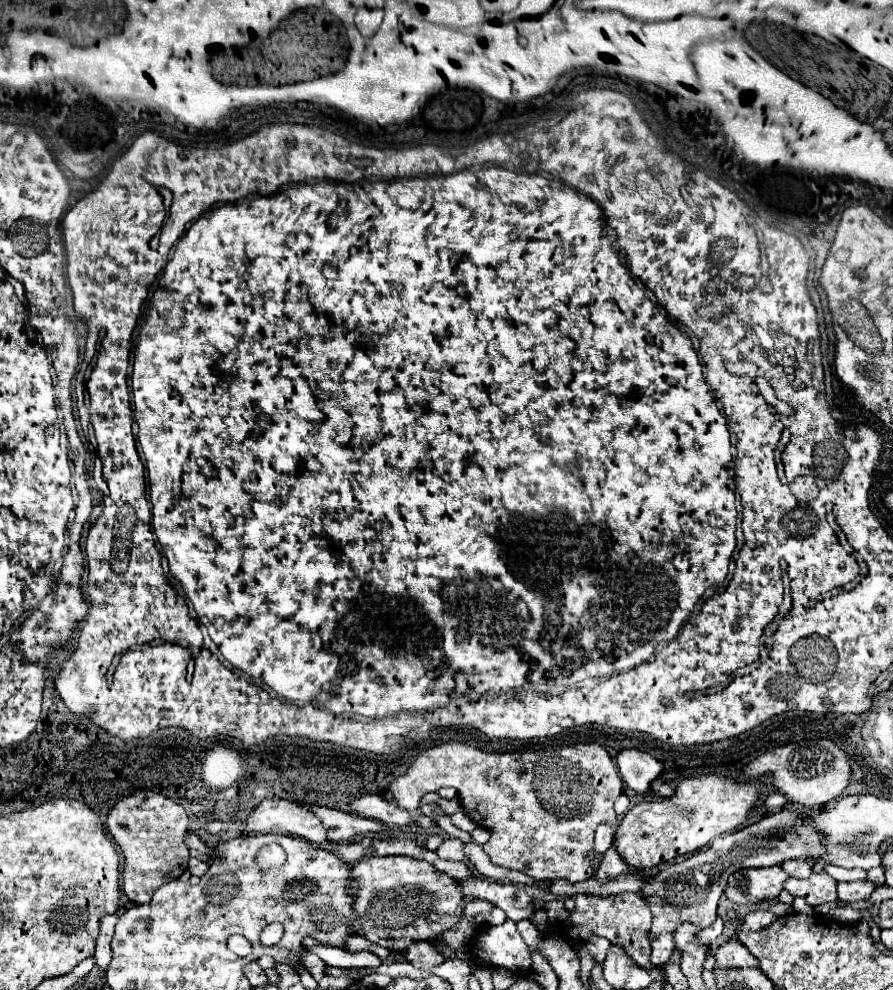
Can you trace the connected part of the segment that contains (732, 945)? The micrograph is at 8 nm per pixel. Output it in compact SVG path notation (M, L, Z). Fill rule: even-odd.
M732 939L718 947L714 969L722 971L722 969L748 969L748 967L758 967L758 961L740 941Z

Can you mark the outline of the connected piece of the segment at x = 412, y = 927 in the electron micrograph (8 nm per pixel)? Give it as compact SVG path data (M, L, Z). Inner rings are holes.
M406 855L368 857L352 867L352 875L360 885L360 893L354 903L358 913L356 927L374 943L386 939L388 949L406 951L414 941L434 941L464 917L462 885L428 861ZM438 899L440 919L436 913Z

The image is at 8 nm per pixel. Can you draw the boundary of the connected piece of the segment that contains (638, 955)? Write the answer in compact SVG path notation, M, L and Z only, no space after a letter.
M622 893L620 897L596 897L596 895L576 895L576 907L566 919L566 935L574 941L588 941L590 937L606 937L612 945L624 947L628 957L636 961L642 969L654 969L650 963L650 943L646 933L650 931L652 913L648 903L638 893Z

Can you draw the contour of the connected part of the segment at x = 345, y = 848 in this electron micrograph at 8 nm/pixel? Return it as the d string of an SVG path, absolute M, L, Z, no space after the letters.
M362 839L362 841L338 845L338 847L336 847L336 855L338 855L342 861L352 863L352 861L360 859L368 849L370 849L370 839Z

